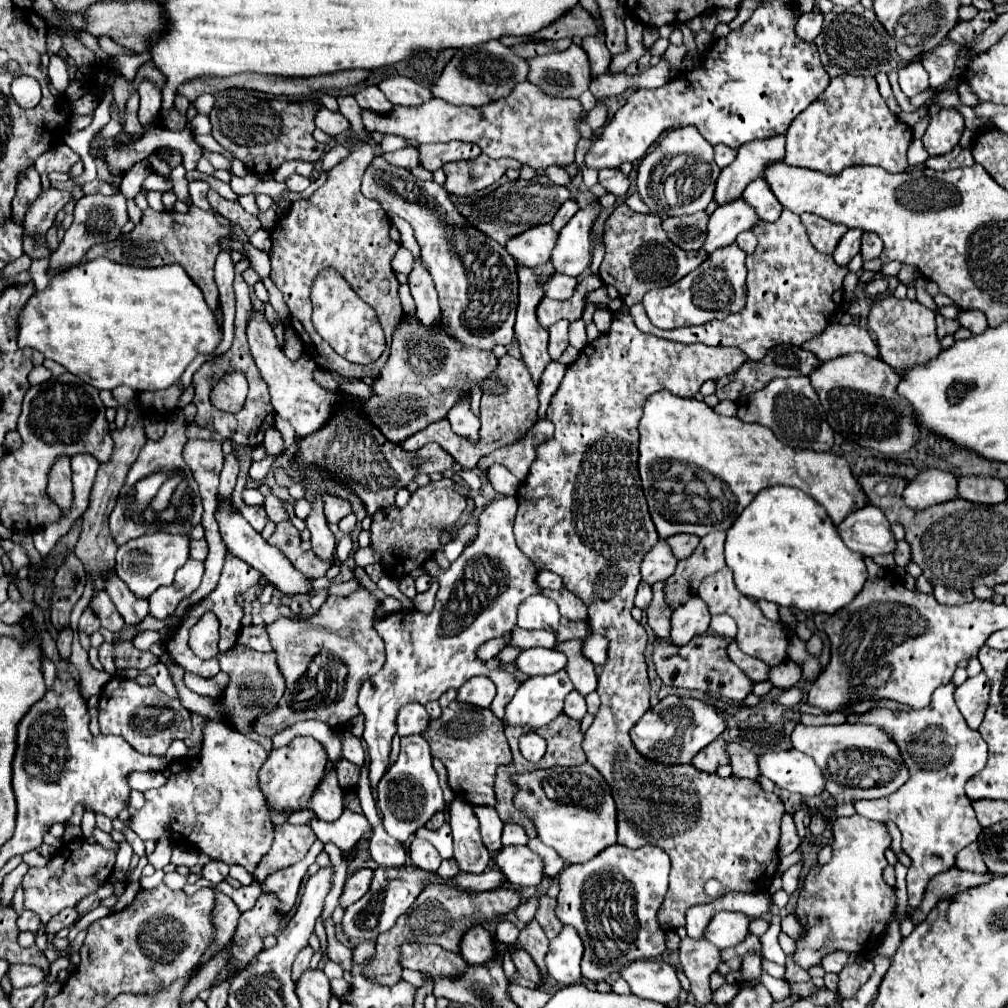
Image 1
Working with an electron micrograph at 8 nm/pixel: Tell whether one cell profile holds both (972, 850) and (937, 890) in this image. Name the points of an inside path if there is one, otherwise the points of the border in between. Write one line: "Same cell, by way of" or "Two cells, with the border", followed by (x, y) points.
Two cells, with the border (954, 868), (959, 868), (963, 871), (972, 871), (973, 873), (980, 874), (985, 874), (988, 872)

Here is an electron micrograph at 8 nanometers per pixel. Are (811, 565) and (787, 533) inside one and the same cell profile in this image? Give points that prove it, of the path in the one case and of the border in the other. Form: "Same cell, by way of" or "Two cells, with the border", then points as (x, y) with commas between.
Same cell, by way of (807, 546)

